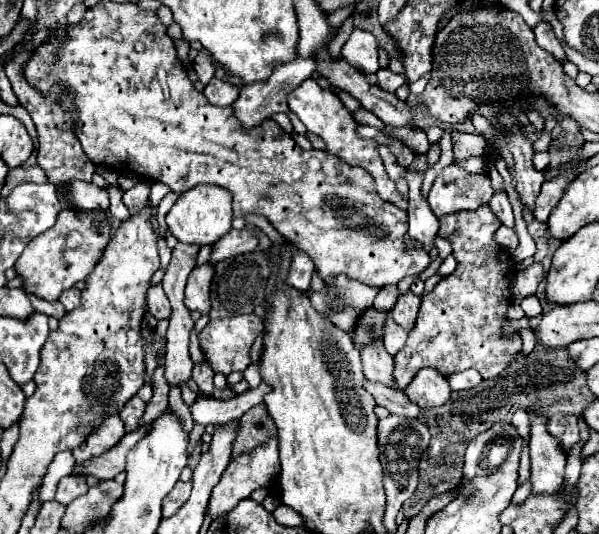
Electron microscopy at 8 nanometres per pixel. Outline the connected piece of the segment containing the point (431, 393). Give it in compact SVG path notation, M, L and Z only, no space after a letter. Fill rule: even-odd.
M426 367L412 379L412 383L406 387L406 393L408 399L422 409L440 407L450 399L450 385L444 375L432 367Z

